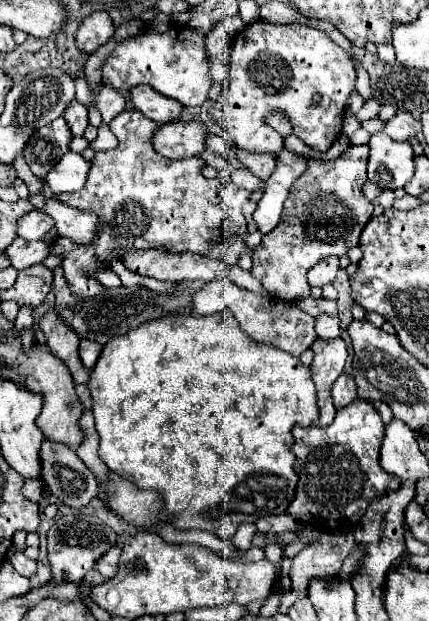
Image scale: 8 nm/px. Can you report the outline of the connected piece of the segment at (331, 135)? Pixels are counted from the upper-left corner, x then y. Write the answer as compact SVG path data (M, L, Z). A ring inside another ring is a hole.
M259 19L235 35L229 85L223 97L209 109L209 115L229 131L229 141L237 149L275 157L275 169L253 213L261 233L277 227L289 189L307 171L307 159L287 151L283 137L275 135L275 131L263 123L265 113L281 109L291 119L297 137L317 151L327 151L341 135L347 99L355 89L355 79L357 71L349 53L335 45L323 29L301 23L273 25Z

